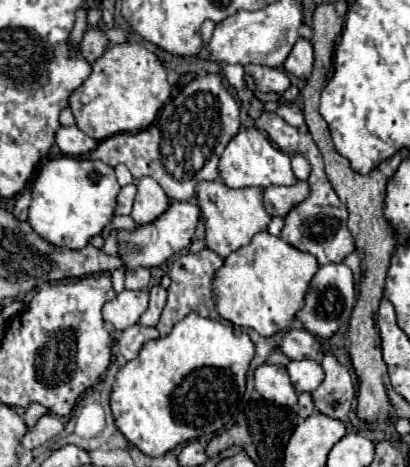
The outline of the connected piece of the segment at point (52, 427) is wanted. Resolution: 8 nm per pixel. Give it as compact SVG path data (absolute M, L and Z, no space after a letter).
M45 414L37 420L37 424L33 428L27 430L27 434L21 438L21 446L25 450L33 450L33 448L45 444L49 438L53 438L61 430L63 430L63 420L55 414Z

